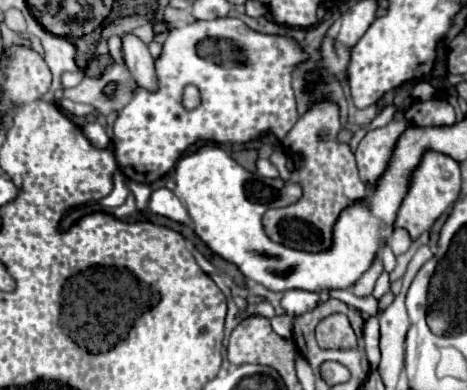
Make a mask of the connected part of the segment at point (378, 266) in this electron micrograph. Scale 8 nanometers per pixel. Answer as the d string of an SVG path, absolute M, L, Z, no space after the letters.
M376 258L374 264L372 264L372 268L352 286L352 292L356 296L368 296L368 294L372 294L372 288L374 288L374 284L376 284L376 280L378 280L380 274L382 274L382 260Z

